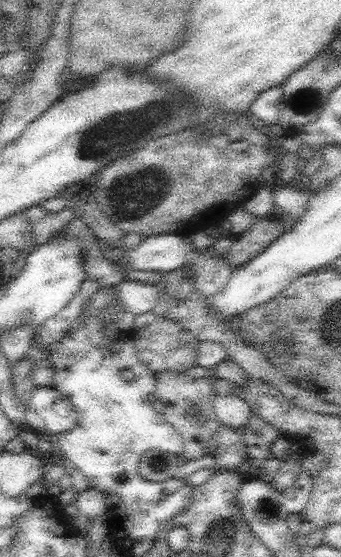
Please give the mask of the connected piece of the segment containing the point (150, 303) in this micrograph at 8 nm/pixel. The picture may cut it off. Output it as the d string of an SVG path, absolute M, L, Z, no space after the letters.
M125 280L118 287L119 298L124 300L126 310L135 316L151 312L157 306L160 287L145 281Z

